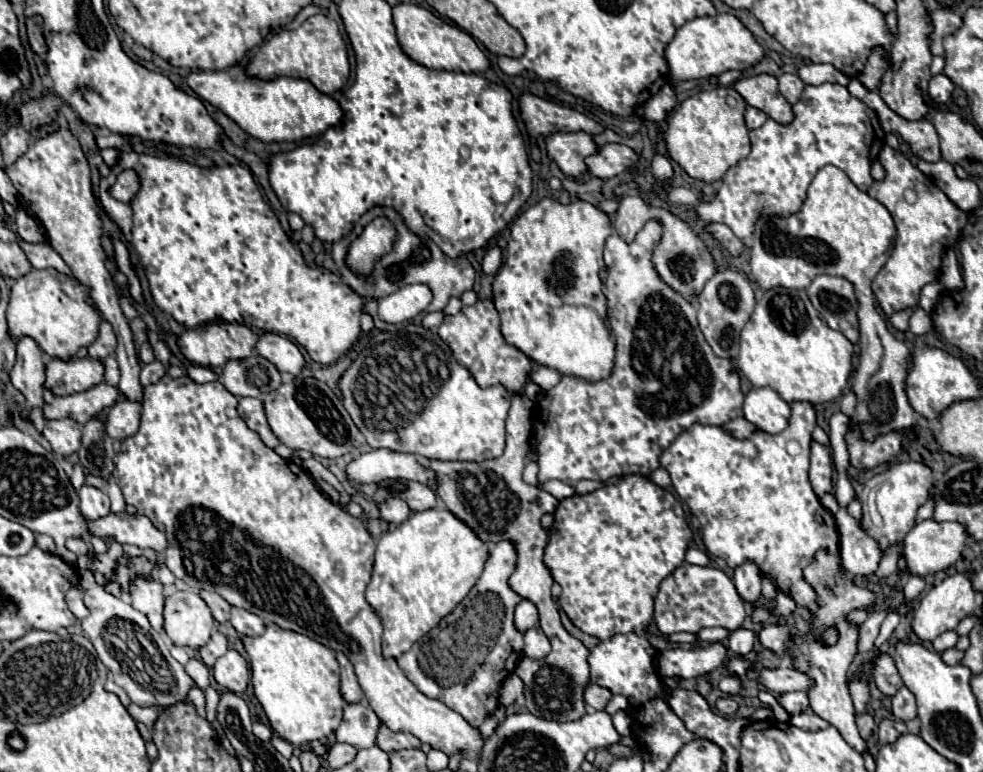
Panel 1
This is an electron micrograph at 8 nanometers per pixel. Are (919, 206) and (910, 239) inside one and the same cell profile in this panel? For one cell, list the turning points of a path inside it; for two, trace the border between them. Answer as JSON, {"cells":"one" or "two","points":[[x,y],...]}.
{"cells":"one","points":[[919,236]]}

